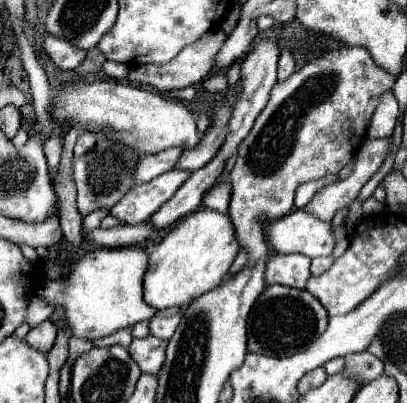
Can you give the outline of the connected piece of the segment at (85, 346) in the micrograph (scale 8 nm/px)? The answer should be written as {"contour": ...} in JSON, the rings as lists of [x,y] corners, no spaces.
{"contour":[[[72,336],[71,339],[69,339],[68,347],[69,355],[66,362],[68,362],[70,365],[73,365],[75,359],[79,355],[89,351],[91,348],[94,347],[94,345],[90,341],[82,341],[79,338]]]}

